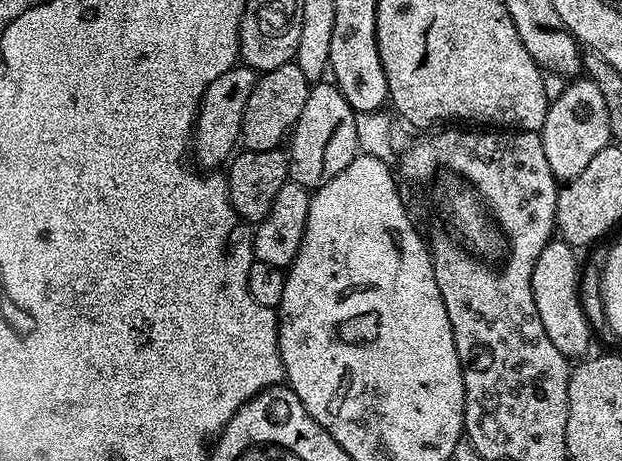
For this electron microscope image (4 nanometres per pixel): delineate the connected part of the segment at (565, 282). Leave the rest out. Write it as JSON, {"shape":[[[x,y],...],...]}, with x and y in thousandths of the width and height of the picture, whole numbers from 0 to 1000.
{"shape":[[[881,525],[876,538],[870,538],[870,555],[863,555],[863,573],[857,573],[854,610],[870,705],[876,709],[883,738],[889,738],[889,755],[895,755],[895,764],[907,768],[913,781],[936,779],[950,751],[950,707],[944,701],[944,681],[931,649],[931,560],[924,551],[929,551],[926,536],[912,525]]]}

